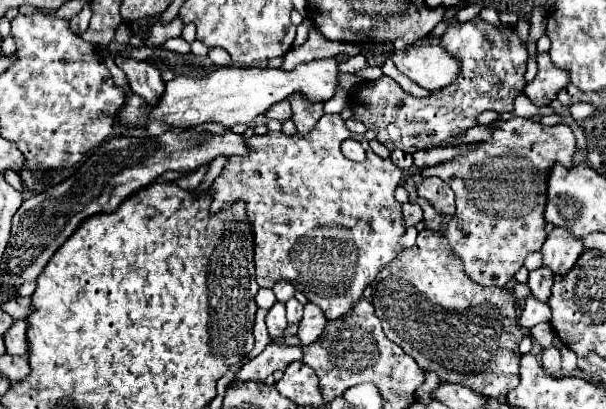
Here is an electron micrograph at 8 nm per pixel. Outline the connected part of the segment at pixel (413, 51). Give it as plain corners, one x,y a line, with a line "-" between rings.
440,45
406,47
402,51
394,51
392,61
400,73
428,91
450,85
460,73
460,63

